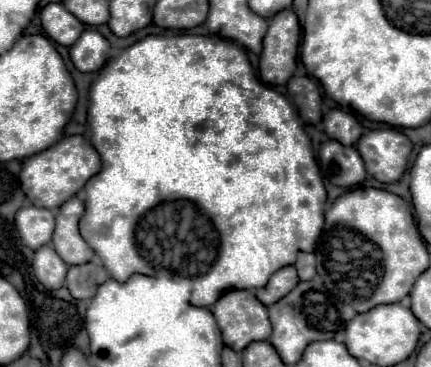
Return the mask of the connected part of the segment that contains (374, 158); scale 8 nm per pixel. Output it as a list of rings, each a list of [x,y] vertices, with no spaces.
[[[393,128],[371,130],[357,142],[365,170],[383,184],[397,182],[403,176],[411,150],[411,140]]]

